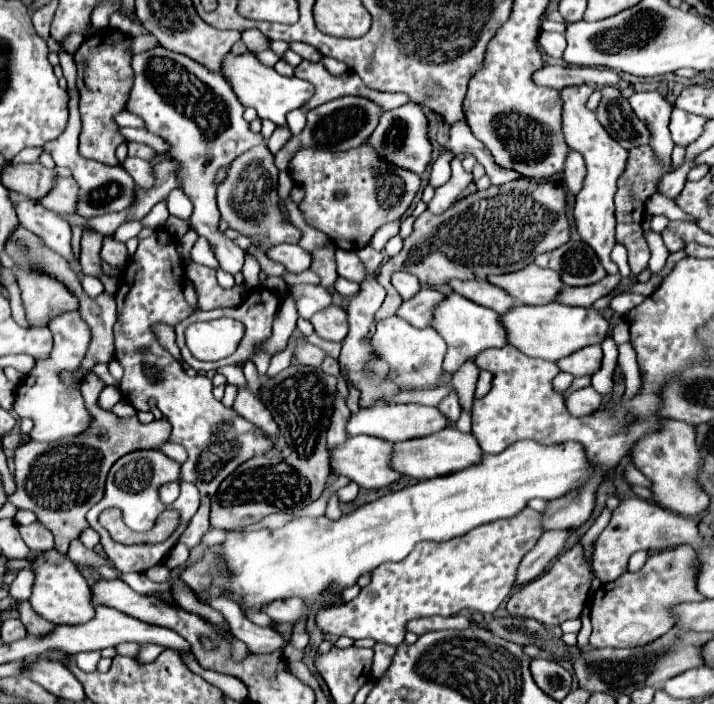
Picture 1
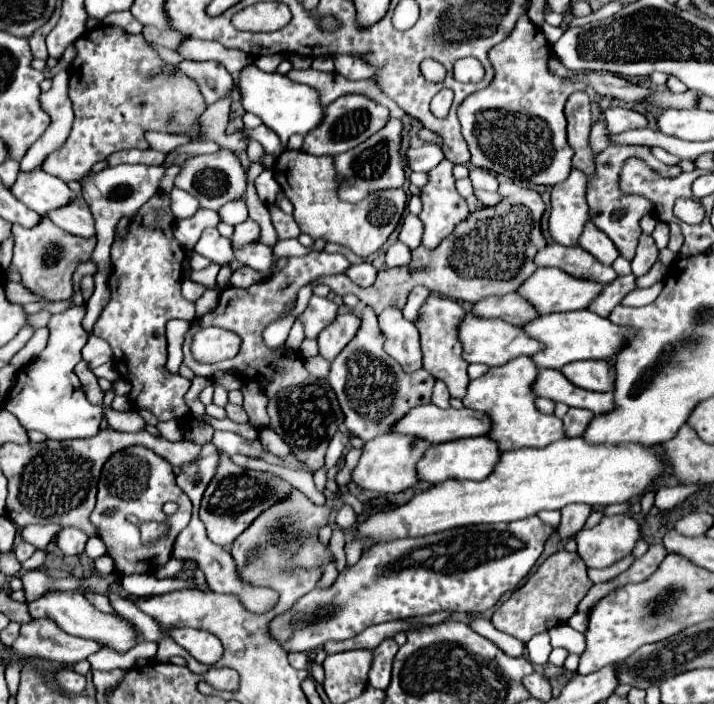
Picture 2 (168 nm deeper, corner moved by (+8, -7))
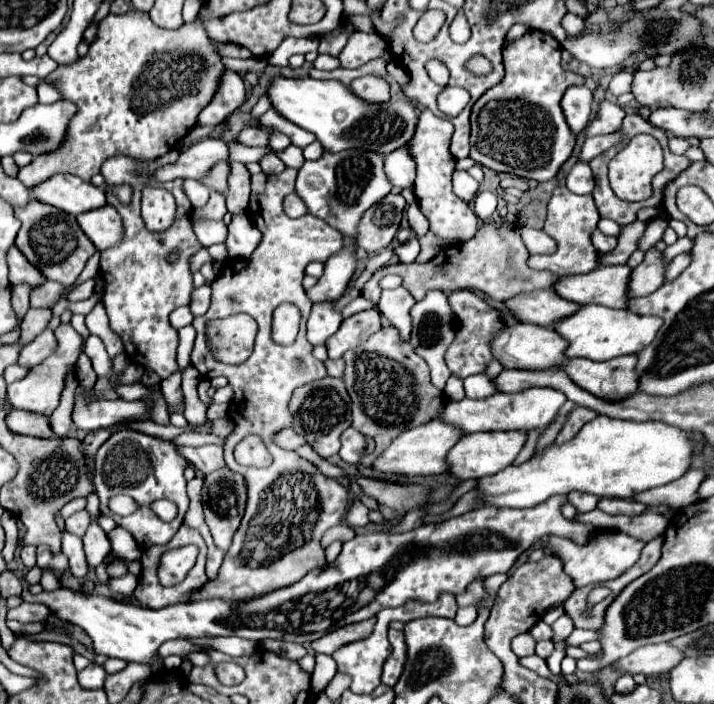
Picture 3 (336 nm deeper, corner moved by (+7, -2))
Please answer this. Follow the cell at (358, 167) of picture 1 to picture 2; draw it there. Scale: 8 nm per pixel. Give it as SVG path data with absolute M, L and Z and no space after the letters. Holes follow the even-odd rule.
M286 150L274 164L274 176L284 194L290 198L294 206L294 218L304 234L312 236L314 240L326 238L328 242L342 244L360 258L372 256L386 244L388 236L396 230L406 206L406 194L402 188L374 192L358 204L338 200L338 182L332 156L312 156L302 150Z

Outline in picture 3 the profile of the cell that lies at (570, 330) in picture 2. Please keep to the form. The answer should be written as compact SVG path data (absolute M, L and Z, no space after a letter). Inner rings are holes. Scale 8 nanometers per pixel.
M583 305L569 317L555 321L553 331L557 331L565 341L569 341L565 355L567 357L585 357L593 361L605 361L621 355L639 353L649 341L653 341L657 329L661 327L659 317L643 317L629 313L627 309L609 309L603 305Z

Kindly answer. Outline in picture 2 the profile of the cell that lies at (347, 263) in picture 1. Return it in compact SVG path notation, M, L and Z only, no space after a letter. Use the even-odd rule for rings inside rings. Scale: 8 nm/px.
M362 262L362 264L350 266L350 268L346 270L346 276L348 276L356 286L360 286L360 288L372 286L372 282L376 280L376 274L378 274L378 270L376 270L370 262Z

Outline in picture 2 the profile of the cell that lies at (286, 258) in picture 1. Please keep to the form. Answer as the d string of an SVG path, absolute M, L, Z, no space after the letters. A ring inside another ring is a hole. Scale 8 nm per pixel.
M250 242L232 250L234 250L236 260L244 266L250 266L258 272L266 272L272 268L272 248L262 242Z

